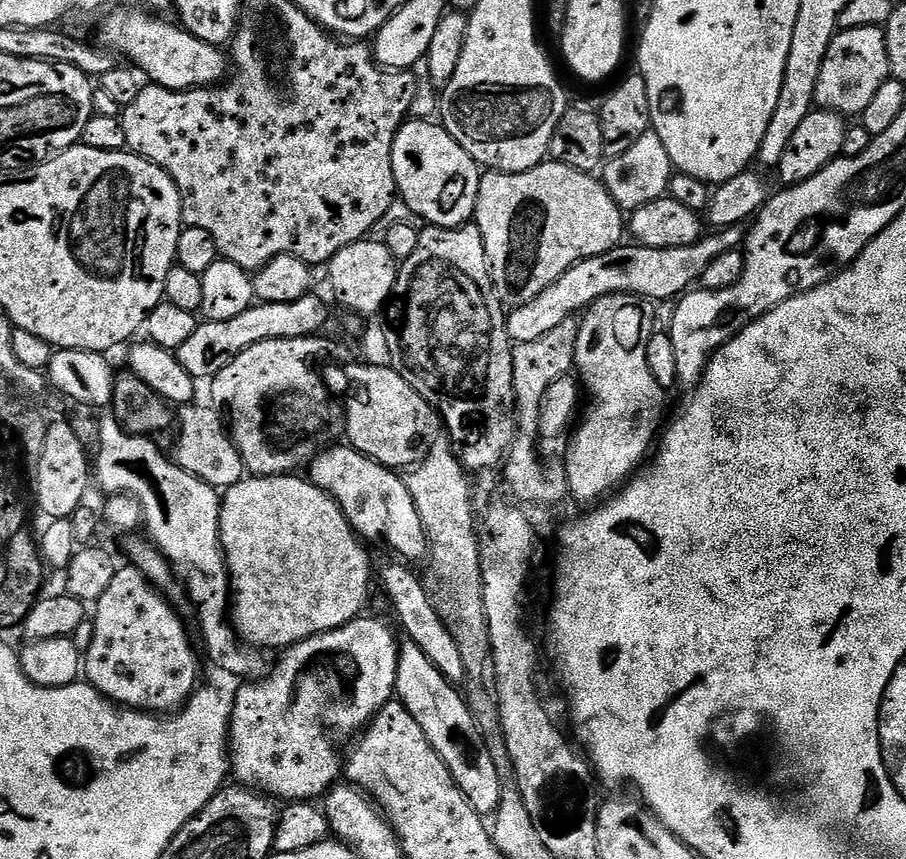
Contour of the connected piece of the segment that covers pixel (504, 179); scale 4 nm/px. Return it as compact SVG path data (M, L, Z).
M551 162L539 164L525 172L485 171L481 175L480 189L476 195L474 223L476 229L482 234L482 242L484 243L486 259L488 260L488 272L492 276L492 291L495 292L496 299L500 301L501 305L508 310L530 302L530 298L538 298L538 294L542 294L542 290L546 290L546 286L558 282L558 278L562 278L562 274L566 274L566 270L570 270L570 266L574 266L586 258L594 258L598 254L606 254L612 248L621 247L623 240L620 239L626 236L625 213L614 202L614 198L610 198L610 194L603 182L597 179L595 175L579 172L570 166L562 166L561 164L553 164Z

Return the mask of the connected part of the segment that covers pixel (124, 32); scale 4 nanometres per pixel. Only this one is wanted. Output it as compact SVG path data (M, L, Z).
M120 8L109 11L96 32L95 43L105 52L117 57L125 56L129 65L141 68L153 85L175 92L187 92L189 88L216 86L229 75L230 60L219 47L194 38L175 23L159 20L159 15L140 8Z

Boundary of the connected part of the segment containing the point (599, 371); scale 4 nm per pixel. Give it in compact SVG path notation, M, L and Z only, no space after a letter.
M607 296L594 302L579 317L581 320L576 328L574 372L583 391L587 395L589 392L593 400L588 413L584 416L584 421L580 425L579 423L575 425L576 433L574 433L574 428L571 433L572 441L569 442L568 449L562 453L562 459L565 464L571 499L573 501L576 499L580 504L588 504L584 506L595 505L609 494L615 493L641 467L640 459L644 455L645 457L649 455L662 428L660 419L664 416L666 392L660 387L654 374L650 374L650 366L646 362L643 307L645 308L645 305L638 296Z

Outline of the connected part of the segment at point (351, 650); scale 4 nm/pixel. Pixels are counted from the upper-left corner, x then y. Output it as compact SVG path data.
M357 618L341 628L335 628L329 632L323 632L317 636L306 638L302 642L283 649L281 658L277 664L263 678L255 682L244 682L239 685L236 692L236 701L230 704L230 723L228 725L228 742L230 745L230 772L233 777L237 776L239 783L245 788L251 788L261 794L267 794L280 802L316 802L333 787L342 776L342 756L336 753L332 740L328 737L328 731L333 728L340 736L348 736L359 733L367 728L369 720L393 699L396 691L396 670L400 657L400 645L398 636L395 636L380 620L364 620Z

